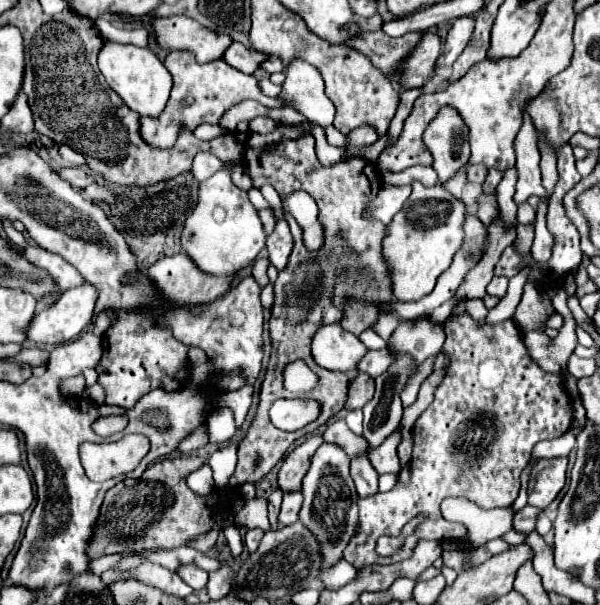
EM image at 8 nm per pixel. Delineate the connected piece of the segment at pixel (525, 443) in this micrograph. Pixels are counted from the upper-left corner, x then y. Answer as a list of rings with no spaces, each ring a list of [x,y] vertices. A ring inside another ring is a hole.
[[[467,313],[445,321],[445,345],[443,355],[447,357],[447,373],[435,391],[435,401],[421,413],[413,427],[413,457],[411,457],[411,481],[407,485],[397,483],[389,493],[377,493],[375,497],[359,499],[359,529],[351,537],[351,545],[343,551],[343,557],[355,565],[389,565],[411,557],[417,539],[449,541],[465,535],[465,525],[445,521],[441,515],[441,501],[445,497],[465,497],[481,509],[511,507],[519,495],[519,475],[531,459],[531,449],[543,439],[561,437],[571,423],[571,401],[563,389],[559,375],[543,371],[527,353],[523,337],[517,325],[507,319],[497,325],[475,321]],[[425,513],[427,521],[421,523],[413,537],[407,537],[405,545],[391,559],[373,559],[373,545],[381,535],[397,537],[403,525],[415,515]]]

